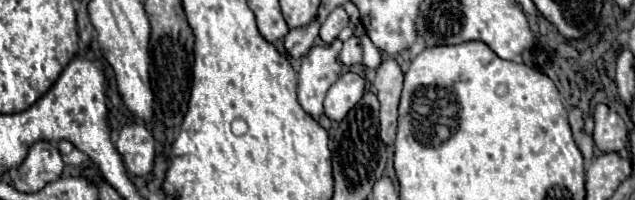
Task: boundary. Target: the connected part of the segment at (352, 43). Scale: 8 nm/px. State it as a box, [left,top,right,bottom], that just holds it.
[340,37,362,67]

